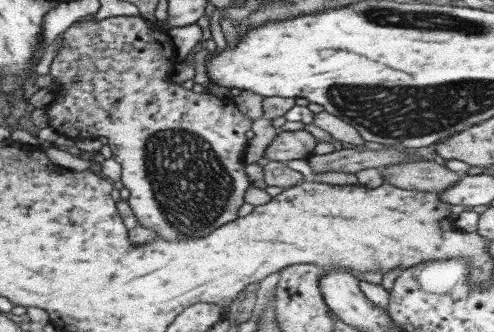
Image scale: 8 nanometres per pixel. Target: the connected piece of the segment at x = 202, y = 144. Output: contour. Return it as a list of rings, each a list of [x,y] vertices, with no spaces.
[[[137,15],[78,21],[67,31],[60,33],[59,36],[64,40],[64,45],[54,59],[50,73],[56,79],[60,95],[57,95],[56,99],[48,106],[51,126],[59,134],[73,140],[98,139],[101,136],[109,138],[110,146],[123,165],[122,182],[131,190],[129,201],[134,212],[138,215],[138,219],[140,219],[140,224],[154,230],[159,237],[167,240],[193,240],[194,238],[206,238],[220,227],[236,221],[240,216],[240,208],[247,202],[248,189],[252,188],[248,172],[246,172],[247,164],[244,161],[244,152],[248,150],[248,146],[251,146],[248,132],[252,131],[254,122],[242,114],[242,110],[234,104],[232,98],[219,98],[208,91],[196,93],[184,88],[182,84],[172,82],[179,58],[172,35],[159,26],[156,21]]]

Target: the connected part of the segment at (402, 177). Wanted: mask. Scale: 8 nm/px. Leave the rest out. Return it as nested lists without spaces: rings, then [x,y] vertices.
[[[412,161],[380,169],[384,183],[398,189],[439,193],[460,180],[458,174],[435,161]]]

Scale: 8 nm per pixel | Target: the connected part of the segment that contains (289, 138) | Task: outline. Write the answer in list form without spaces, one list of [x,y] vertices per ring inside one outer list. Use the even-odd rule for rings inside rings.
[[[308,130],[281,132],[276,141],[266,150],[265,157],[271,161],[309,159],[313,155],[317,140]]]

